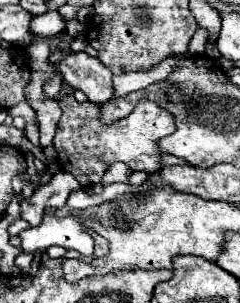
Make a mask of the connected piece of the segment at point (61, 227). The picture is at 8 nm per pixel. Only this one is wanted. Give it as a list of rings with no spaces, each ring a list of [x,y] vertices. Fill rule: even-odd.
[[[44,216],[40,226],[22,230],[20,238],[22,238],[20,248],[22,252],[28,254],[46,252],[54,244],[62,248],[78,250],[82,256],[92,256],[94,252],[94,240],[90,240],[86,228],[74,216],[66,216],[66,218]]]

